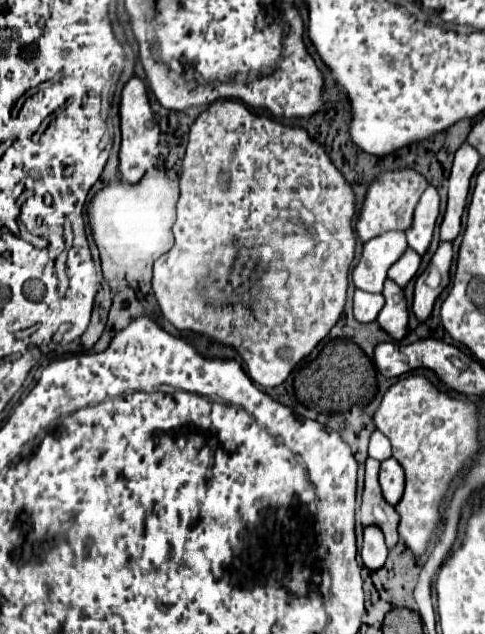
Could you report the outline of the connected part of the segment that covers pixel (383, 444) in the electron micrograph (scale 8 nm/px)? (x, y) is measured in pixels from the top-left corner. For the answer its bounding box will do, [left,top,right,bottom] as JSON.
[369,430,391,462]

